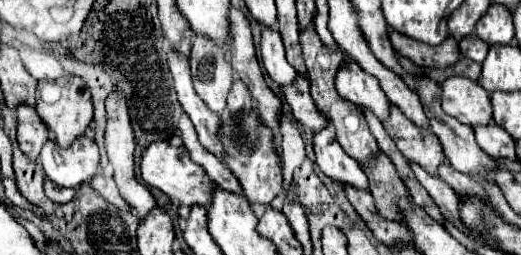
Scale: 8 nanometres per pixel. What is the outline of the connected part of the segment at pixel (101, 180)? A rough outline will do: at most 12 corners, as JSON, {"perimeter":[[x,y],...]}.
{"perimeter":[[96,175],[90,181],[110,205],[130,209],[112,177]]}

